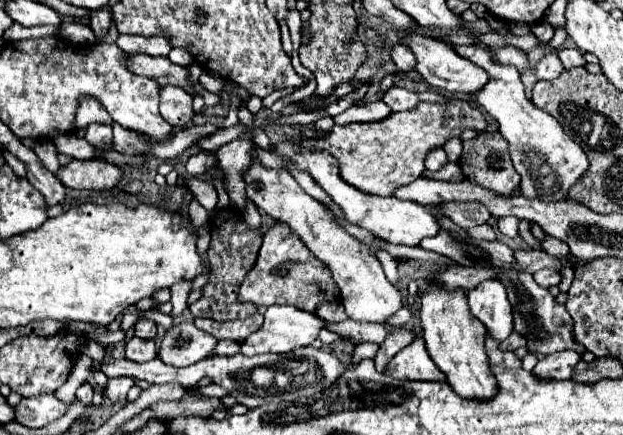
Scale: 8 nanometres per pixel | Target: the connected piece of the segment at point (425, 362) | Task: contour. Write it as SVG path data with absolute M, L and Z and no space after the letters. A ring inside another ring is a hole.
M420 336L388 362L384 374L396 380L414 380L414 382L444 380L444 374L438 370L438 366L434 366L432 358L424 348L424 340Z

